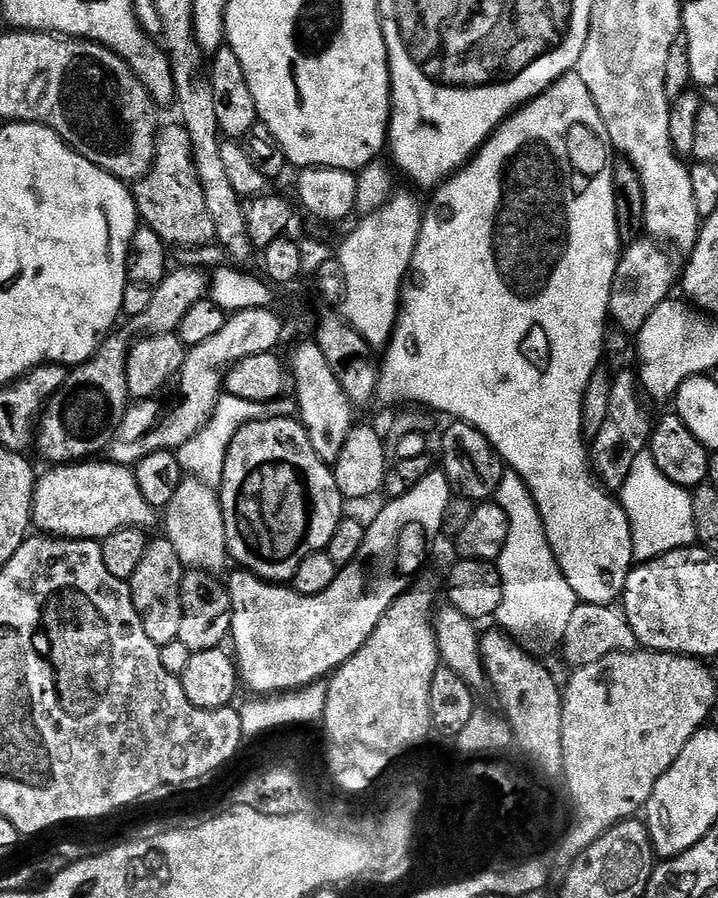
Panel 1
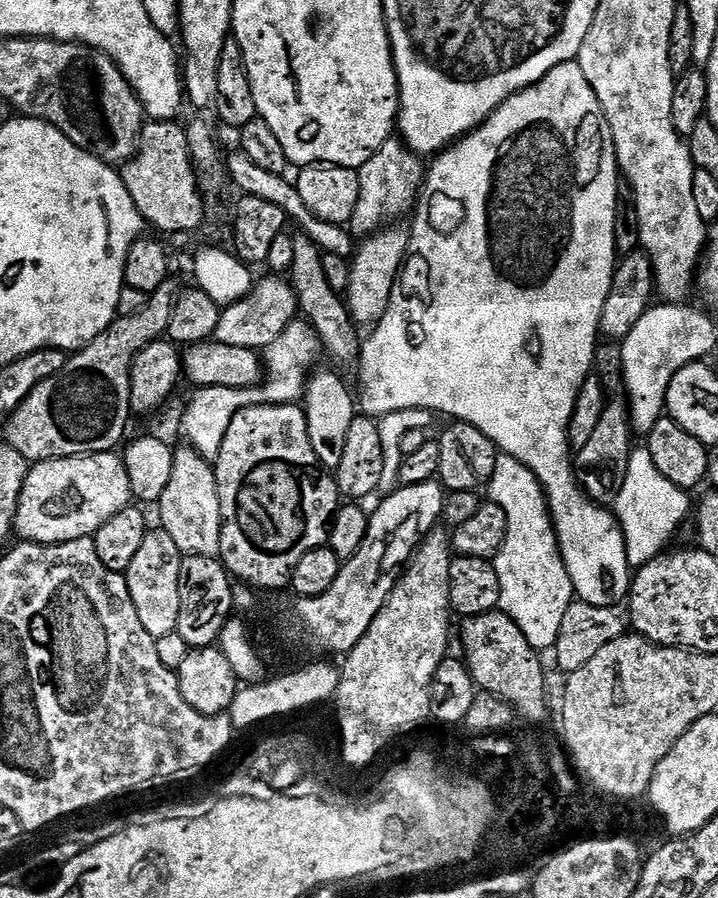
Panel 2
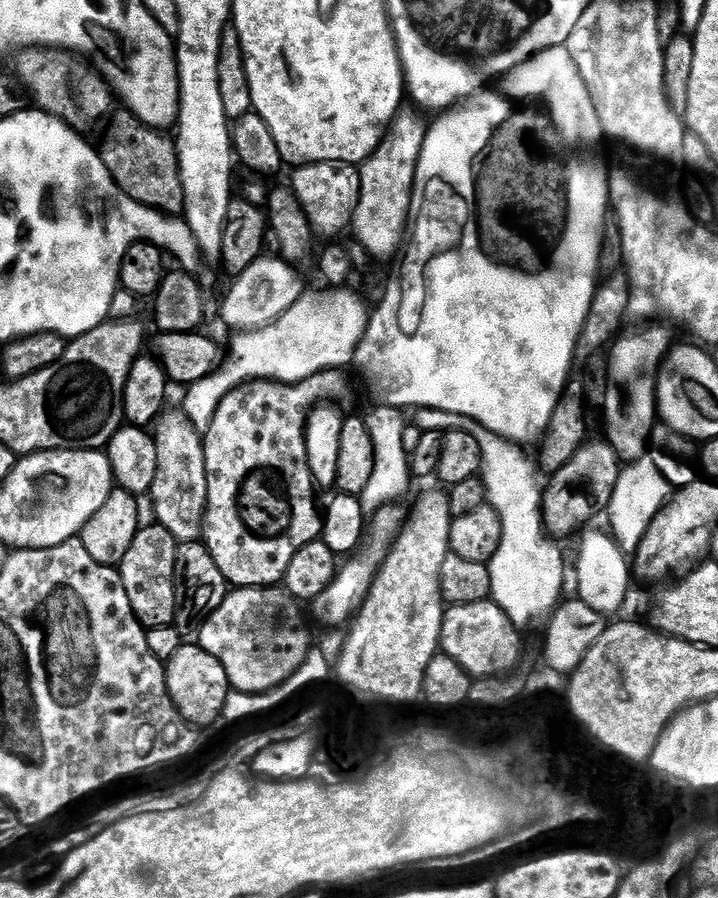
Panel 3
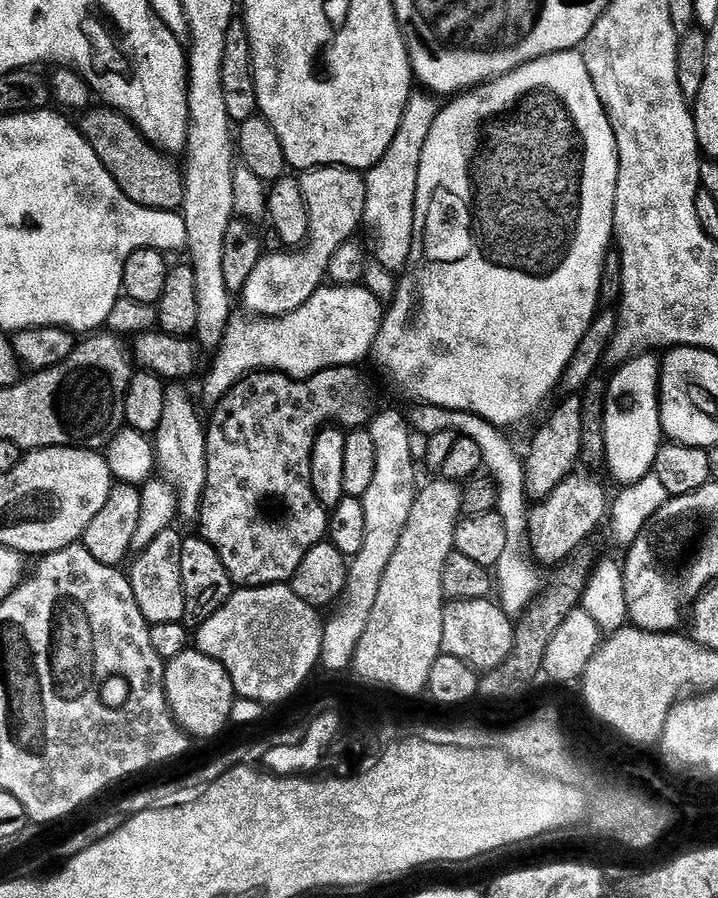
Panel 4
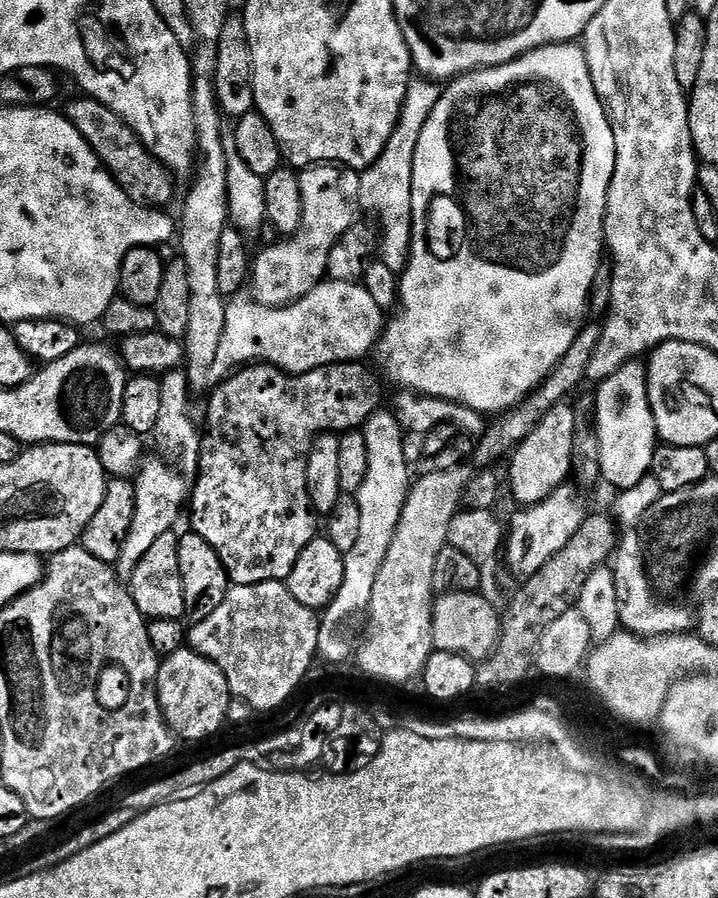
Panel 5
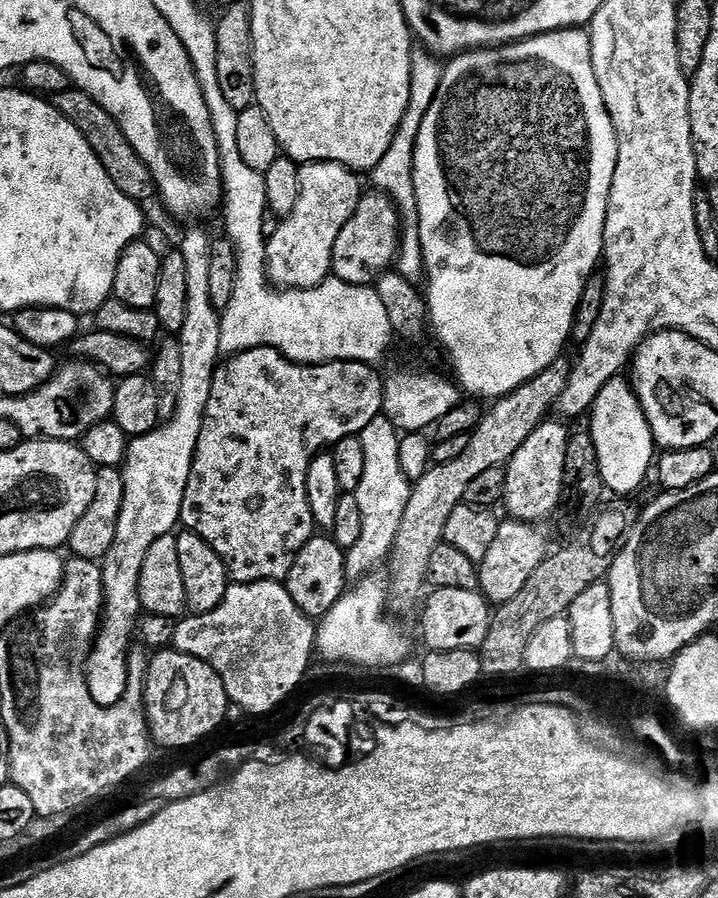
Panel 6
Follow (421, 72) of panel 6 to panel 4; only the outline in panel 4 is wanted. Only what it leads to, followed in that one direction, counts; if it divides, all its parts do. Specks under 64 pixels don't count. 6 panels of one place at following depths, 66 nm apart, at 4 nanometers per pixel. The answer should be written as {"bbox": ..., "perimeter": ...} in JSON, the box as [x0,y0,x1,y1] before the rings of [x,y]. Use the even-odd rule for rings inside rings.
{"bbox":[363,94,441,274],"perimeter":[[[414,94],[408,99],[402,122],[398,126],[398,134],[394,134],[394,142],[390,142],[390,150],[386,150],[386,154],[382,154],[376,165],[366,172],[366,210],[363,227],[366,232],[368,228],[368,236],[372,239],[371,255],[386,271],[393,274],[403,273],[408,267],[414,242],[418,166],[422,162],[426,138],[430,138],[430,130],[441,109],[439,103],[432,101],[435,99],[431,95],[423,95]]]}

